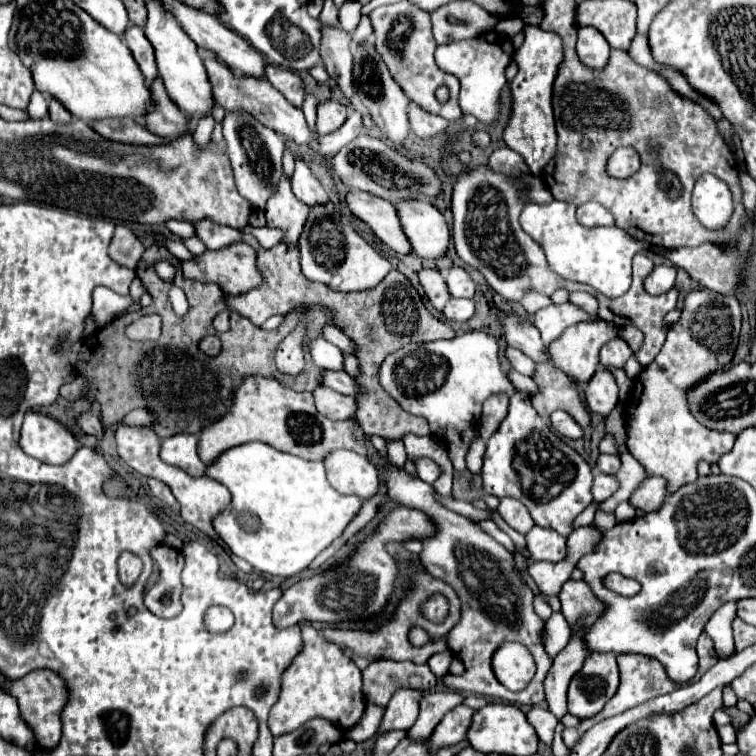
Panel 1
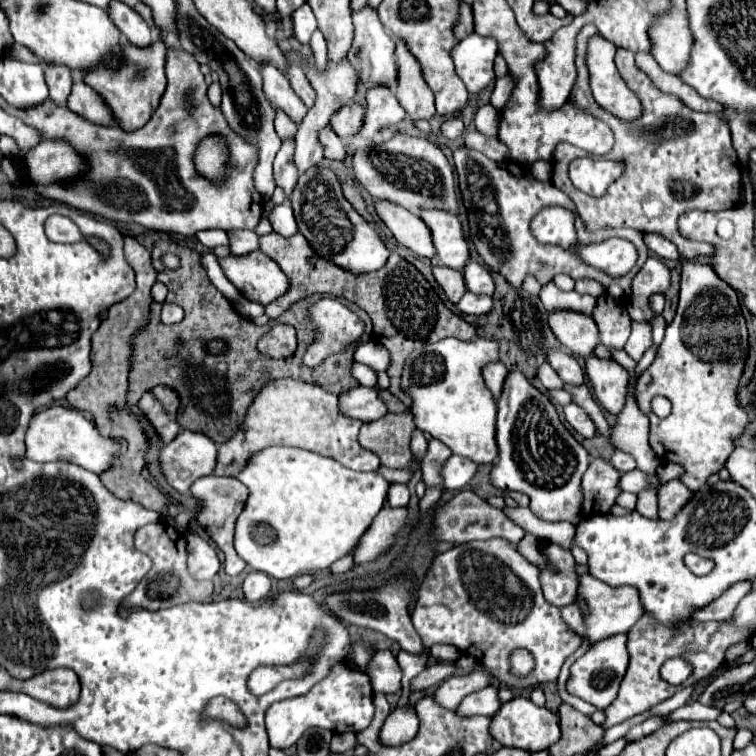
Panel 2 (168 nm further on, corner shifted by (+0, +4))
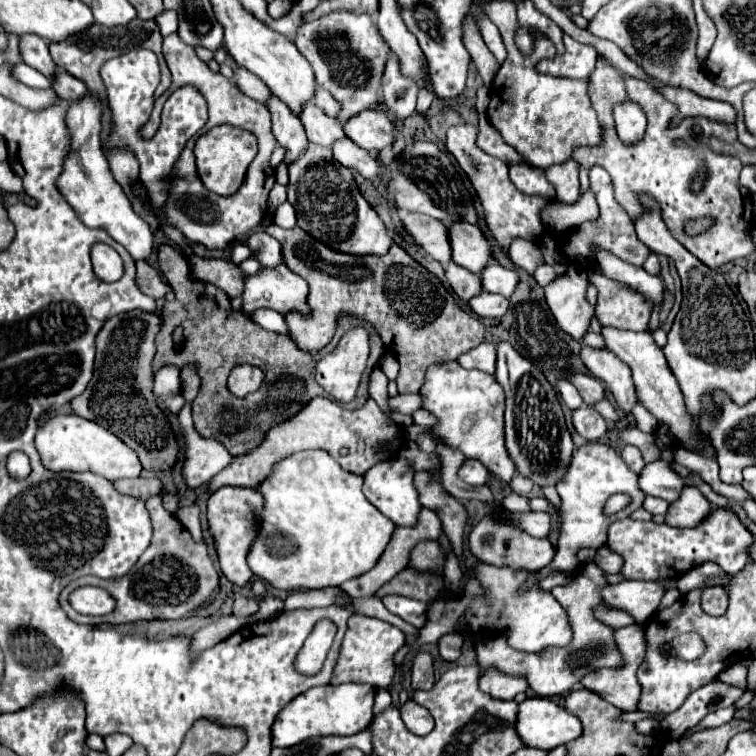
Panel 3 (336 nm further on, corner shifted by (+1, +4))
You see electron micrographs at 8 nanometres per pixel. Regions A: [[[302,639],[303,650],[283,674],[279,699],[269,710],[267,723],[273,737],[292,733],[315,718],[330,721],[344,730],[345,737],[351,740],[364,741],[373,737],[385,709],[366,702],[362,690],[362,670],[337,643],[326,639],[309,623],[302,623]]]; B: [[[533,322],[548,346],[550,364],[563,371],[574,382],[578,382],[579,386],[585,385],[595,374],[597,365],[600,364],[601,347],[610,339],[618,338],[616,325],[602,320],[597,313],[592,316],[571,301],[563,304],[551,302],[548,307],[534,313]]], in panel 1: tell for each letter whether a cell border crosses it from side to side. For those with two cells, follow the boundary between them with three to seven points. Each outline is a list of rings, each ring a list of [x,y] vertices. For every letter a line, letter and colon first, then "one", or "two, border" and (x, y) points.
A: two, border (368, 704), (364, 708), (358, 723), (349, 728), (345, 733)
B: two, border (601, 319), (576, 322), (547, 345)

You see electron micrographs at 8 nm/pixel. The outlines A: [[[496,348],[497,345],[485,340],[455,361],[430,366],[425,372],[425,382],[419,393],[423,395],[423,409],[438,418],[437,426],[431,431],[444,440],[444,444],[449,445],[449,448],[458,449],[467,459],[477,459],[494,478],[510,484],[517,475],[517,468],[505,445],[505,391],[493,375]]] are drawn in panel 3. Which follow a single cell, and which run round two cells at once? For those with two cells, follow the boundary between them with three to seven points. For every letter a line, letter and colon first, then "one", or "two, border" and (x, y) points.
A: two, border (457, 359), (465, 368), (475, 367), (492, 374)

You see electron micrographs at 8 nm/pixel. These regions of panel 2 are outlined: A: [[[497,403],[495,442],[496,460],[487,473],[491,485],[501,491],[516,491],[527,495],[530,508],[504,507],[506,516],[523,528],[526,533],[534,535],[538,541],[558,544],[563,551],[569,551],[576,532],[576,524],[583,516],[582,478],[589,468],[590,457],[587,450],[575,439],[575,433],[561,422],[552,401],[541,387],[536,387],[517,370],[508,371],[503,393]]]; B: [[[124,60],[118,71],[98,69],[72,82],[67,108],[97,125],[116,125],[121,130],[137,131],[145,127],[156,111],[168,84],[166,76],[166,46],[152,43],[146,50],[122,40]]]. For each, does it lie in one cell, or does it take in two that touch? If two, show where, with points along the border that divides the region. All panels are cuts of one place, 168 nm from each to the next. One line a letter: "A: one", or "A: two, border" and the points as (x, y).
A: two, border (529, 509), (539, 518), (546, 521), (570, 521), (575, 524)
B: two, border (83, 78), (83, 81), (98, 92), (107, 103), (115, 124)

